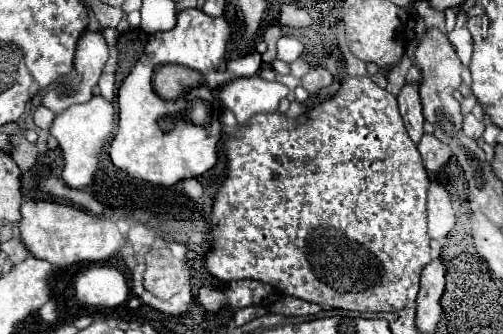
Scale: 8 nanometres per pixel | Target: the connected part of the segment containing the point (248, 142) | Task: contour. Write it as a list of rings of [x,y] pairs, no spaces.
[[[347,77],[339,91],[311,109],[311,113],[301,119],[289,119],[281,113],[253,117],[247,127],[237,129],[225,137],[225,155],[229,159],[227,177],[215,197],[213,215],[211,215],[211,235],[213,247],[207,253],[207,269],[221,281],[237,279],[257,279],[281,289],[285,295],[305,299],[309,303],[327,305],[329,309],[347,309],[347,311],[399,311],[415,301],[419,293],[419,275],[423,267],[431,261],[431,247],[427,235],[427,171],[423,159],[409,139],[403,119],[399,115],[397,99],[389,91],[377,87],[369,77]]]

